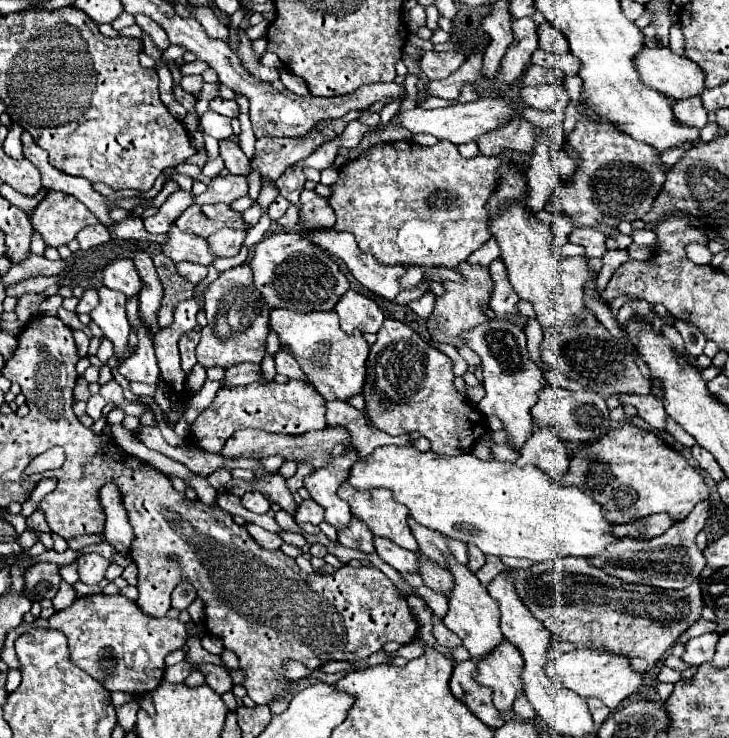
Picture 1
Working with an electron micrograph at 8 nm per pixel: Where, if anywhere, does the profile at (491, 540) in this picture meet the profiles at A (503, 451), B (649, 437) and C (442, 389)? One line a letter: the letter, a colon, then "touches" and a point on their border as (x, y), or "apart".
A: touches (504, 460)
B: touches (592, 499)
C: touches (449, 455)

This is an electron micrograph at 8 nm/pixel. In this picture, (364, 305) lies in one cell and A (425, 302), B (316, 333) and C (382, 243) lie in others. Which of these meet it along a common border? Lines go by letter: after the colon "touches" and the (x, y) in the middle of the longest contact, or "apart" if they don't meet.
A: apart
B: touches (341, 327)
C: apart

